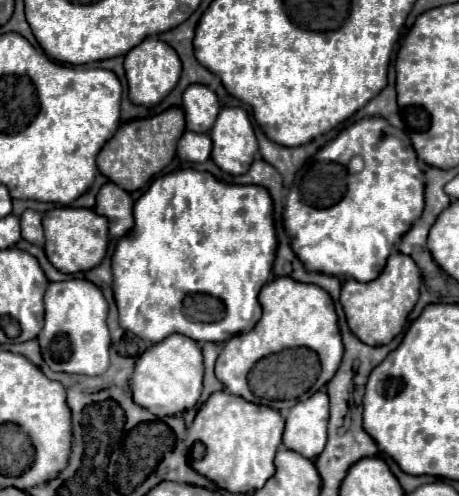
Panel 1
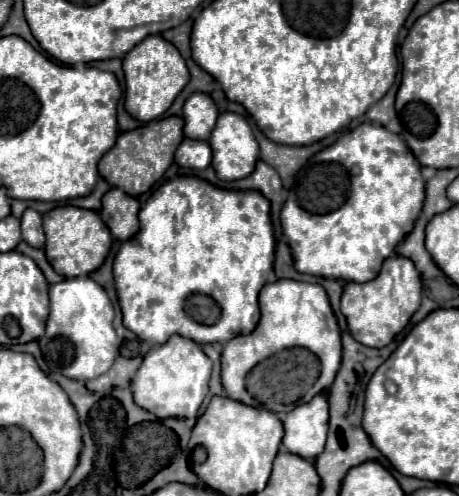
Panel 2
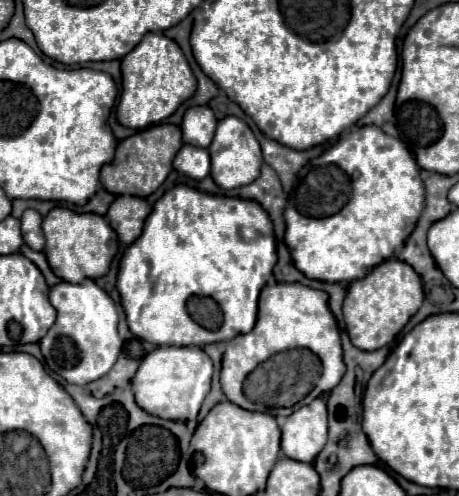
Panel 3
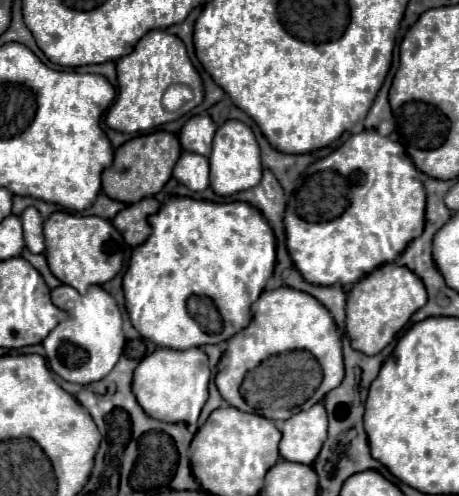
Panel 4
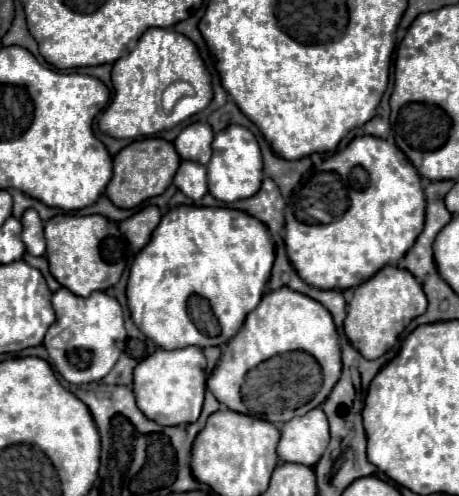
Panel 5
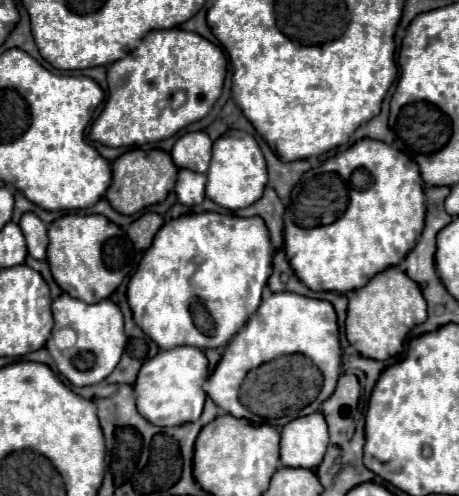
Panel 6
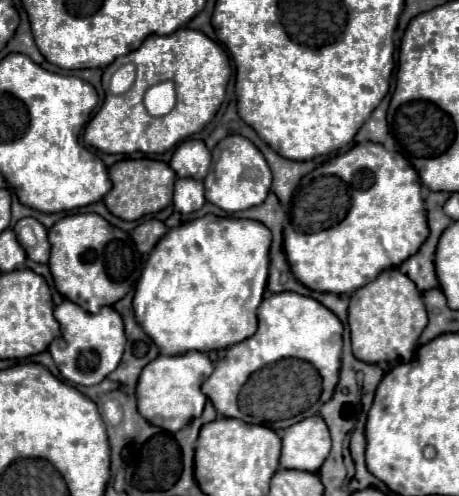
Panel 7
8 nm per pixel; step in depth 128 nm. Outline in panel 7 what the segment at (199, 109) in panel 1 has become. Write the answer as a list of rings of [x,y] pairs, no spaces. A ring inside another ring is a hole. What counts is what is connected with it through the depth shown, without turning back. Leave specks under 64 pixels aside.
[[[184,140],[182,144],[178,144],[170,160],[170,168],[178,178],[204,180],[210,168],[210,150],[202,140]]]

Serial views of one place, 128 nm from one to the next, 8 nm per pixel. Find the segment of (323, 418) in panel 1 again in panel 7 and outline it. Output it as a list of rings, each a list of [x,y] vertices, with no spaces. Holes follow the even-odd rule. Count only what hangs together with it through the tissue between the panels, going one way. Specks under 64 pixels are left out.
[[[310,416],[284,430],[280,466],[304,472],[318,472],[328,452],[328,428],[320,416]]]

